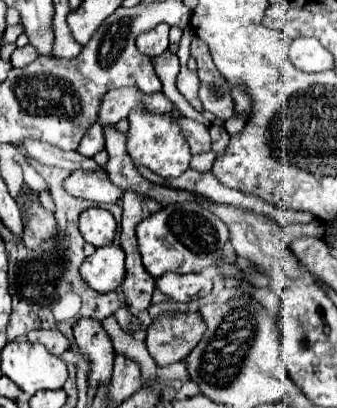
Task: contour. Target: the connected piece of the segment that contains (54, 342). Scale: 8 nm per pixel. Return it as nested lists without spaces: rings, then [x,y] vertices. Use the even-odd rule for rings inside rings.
[[[34,329],[26,335],[28,341],[32,343],[42,343],[52,355],[62,355],[68,347],[70,347],[70,341],[56,329],[48,331],[48,329]]]

